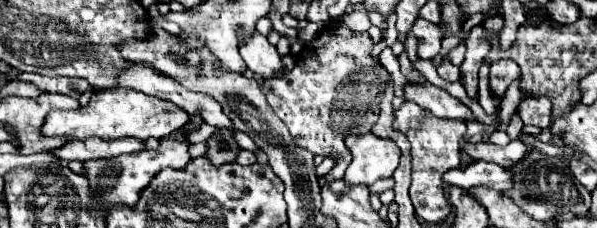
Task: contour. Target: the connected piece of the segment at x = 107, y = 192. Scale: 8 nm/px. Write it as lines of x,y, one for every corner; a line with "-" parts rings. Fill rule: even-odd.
162,139
156,151
138,151
130,155
118,155
112,159
98,159
84,163
86,177
94,189
94,199
106,199
110,205
136,205
140,191
150,183
150,179
164,167
182,169
190,161
188,143
178,143
172,139

